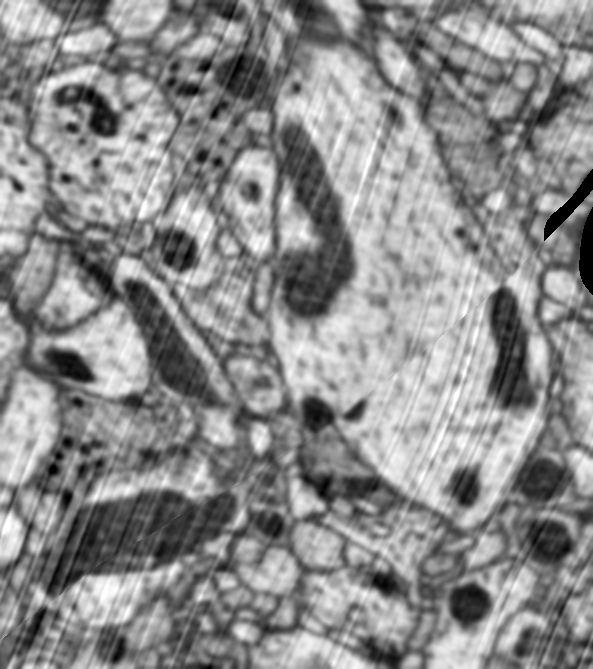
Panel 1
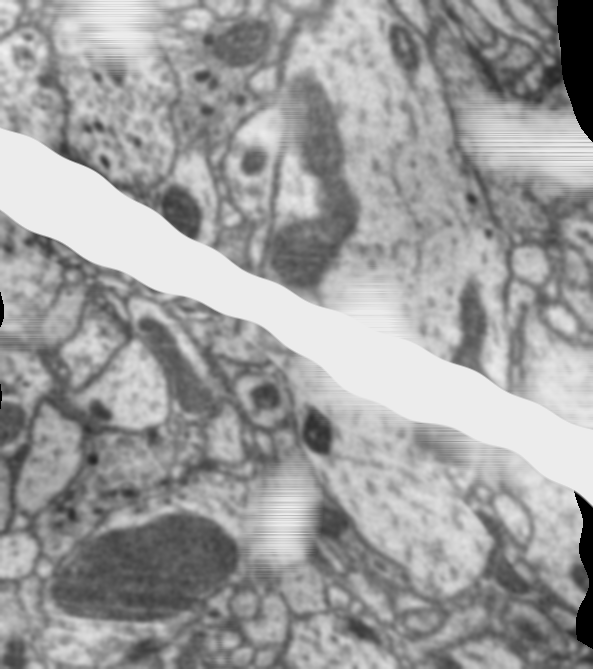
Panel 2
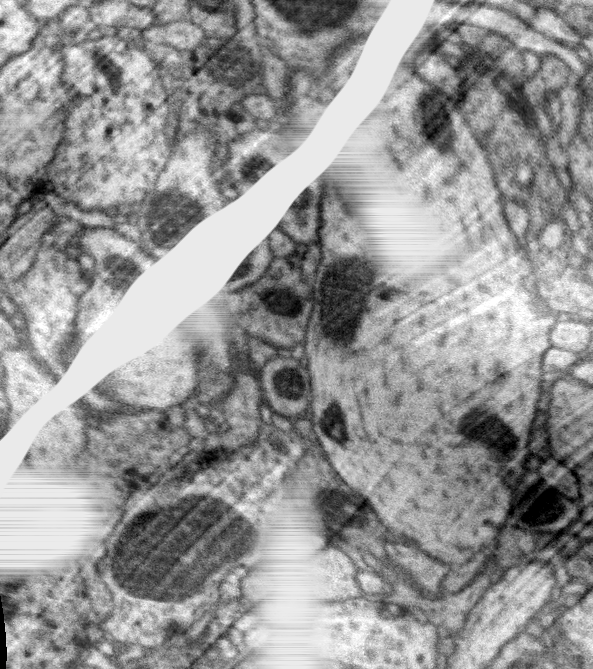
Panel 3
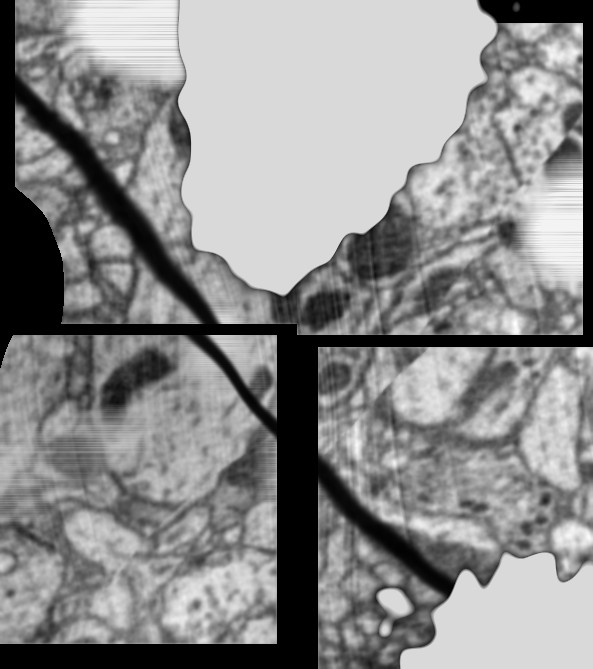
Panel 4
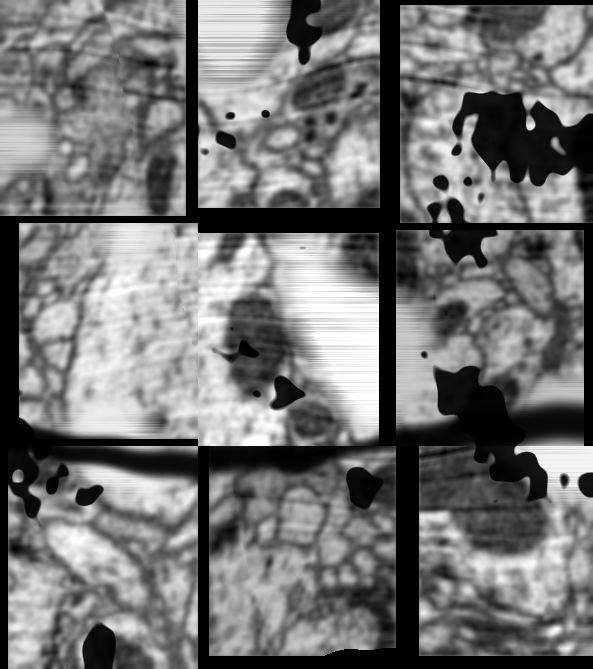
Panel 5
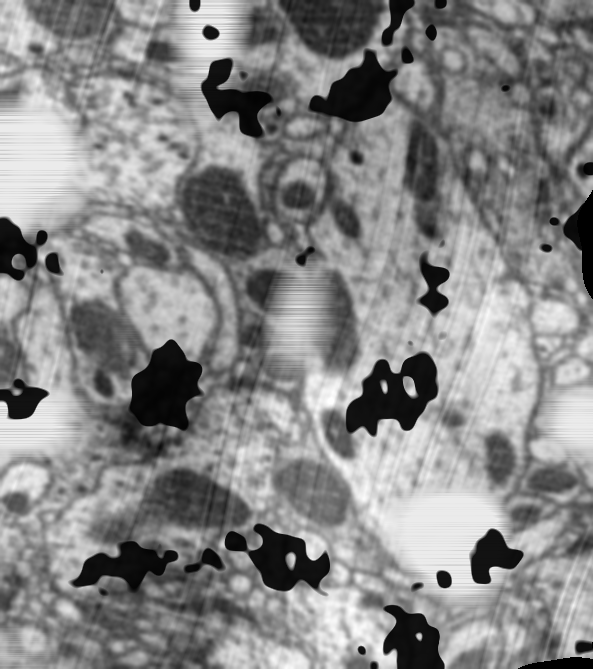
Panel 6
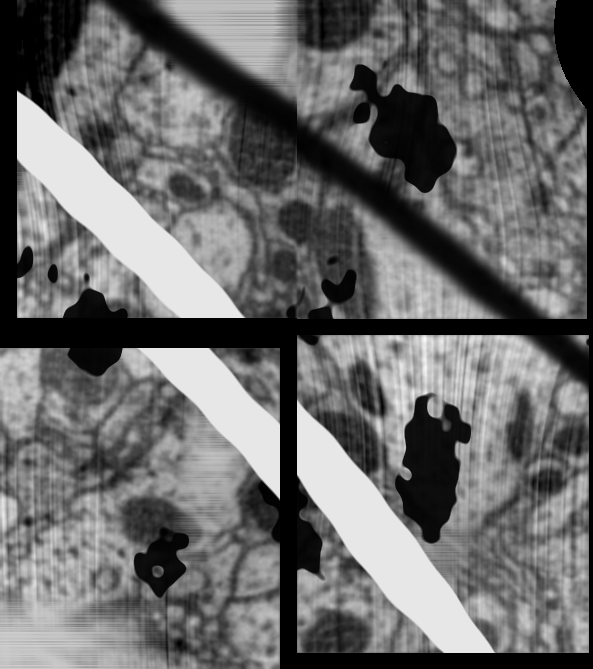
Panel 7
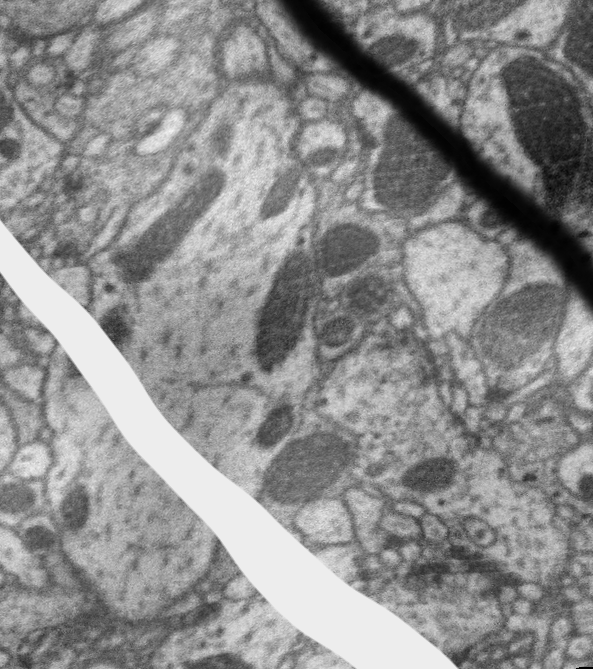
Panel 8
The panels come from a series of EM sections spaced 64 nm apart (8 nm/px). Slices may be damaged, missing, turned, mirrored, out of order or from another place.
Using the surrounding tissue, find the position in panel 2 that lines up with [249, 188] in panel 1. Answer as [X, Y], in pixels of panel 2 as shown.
[246, 157]

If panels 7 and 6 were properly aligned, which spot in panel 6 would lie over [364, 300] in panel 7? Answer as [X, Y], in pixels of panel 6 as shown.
[348, 363]

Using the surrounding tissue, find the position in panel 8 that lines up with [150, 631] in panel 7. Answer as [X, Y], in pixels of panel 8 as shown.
[437, 574]

